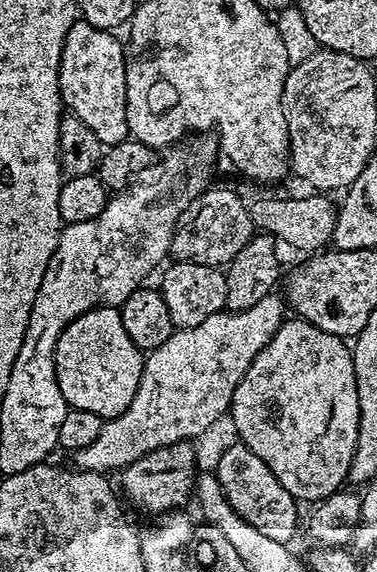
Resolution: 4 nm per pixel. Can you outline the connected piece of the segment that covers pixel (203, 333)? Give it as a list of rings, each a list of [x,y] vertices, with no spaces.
[[[274,293],[266,295],[264,301],[256,301],[256,305],[252,305],[252,309],[247,311],[217,311],[215,315],[208,317],[208,321],[200,321],[200,325],[172,332],[164,345],[145,356],[140,385],[136,389],[136,397],[132,397],[132,405],[128,405],[128,409],[114,419],[103,422],[100,437],[96,437],[96,441],[92,441],[88,449],[73,452],[73,466],[83,471],[118,473],[158,447],[197,440],[214,422],[221,420],[229,412],[236,385],[240,385],[244,373],[248,373],[248,365],[252,365],[260,349],[264,349],[264,345],[272,341],[276,329],[280,329],[287,318],[287,304],[276,296]]]

